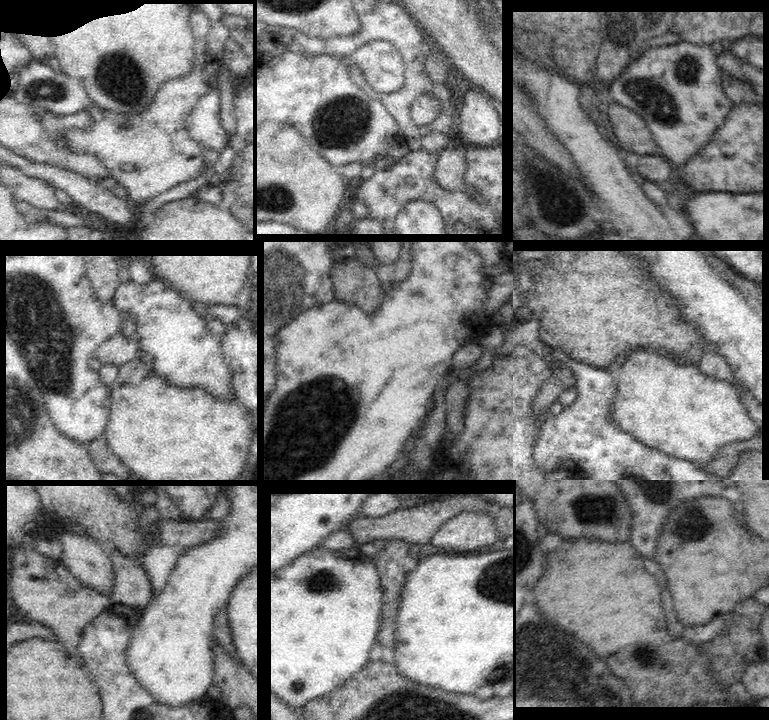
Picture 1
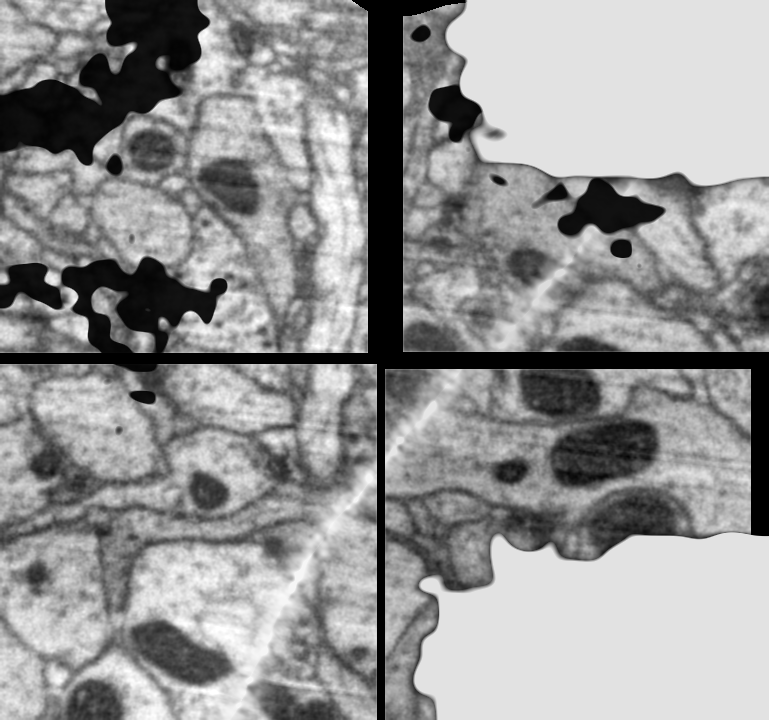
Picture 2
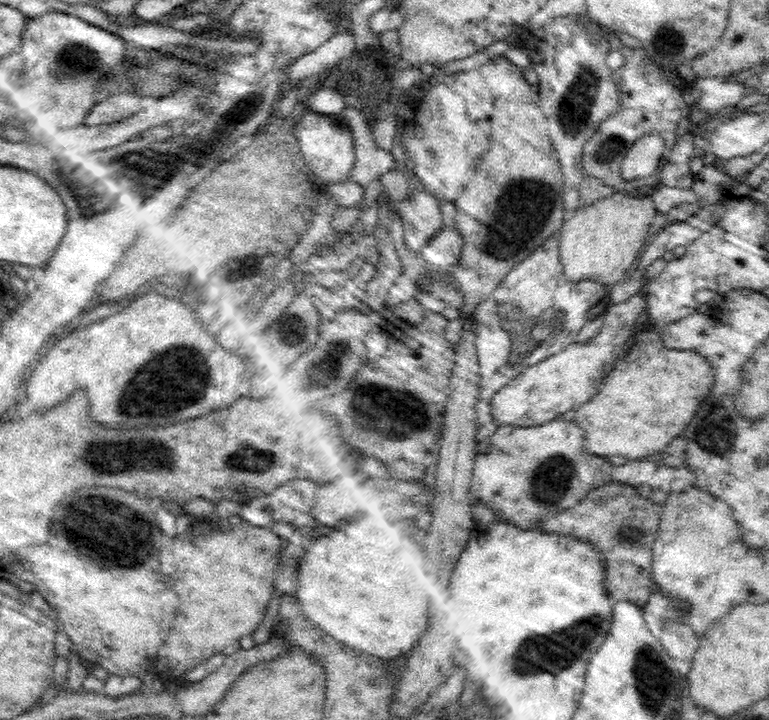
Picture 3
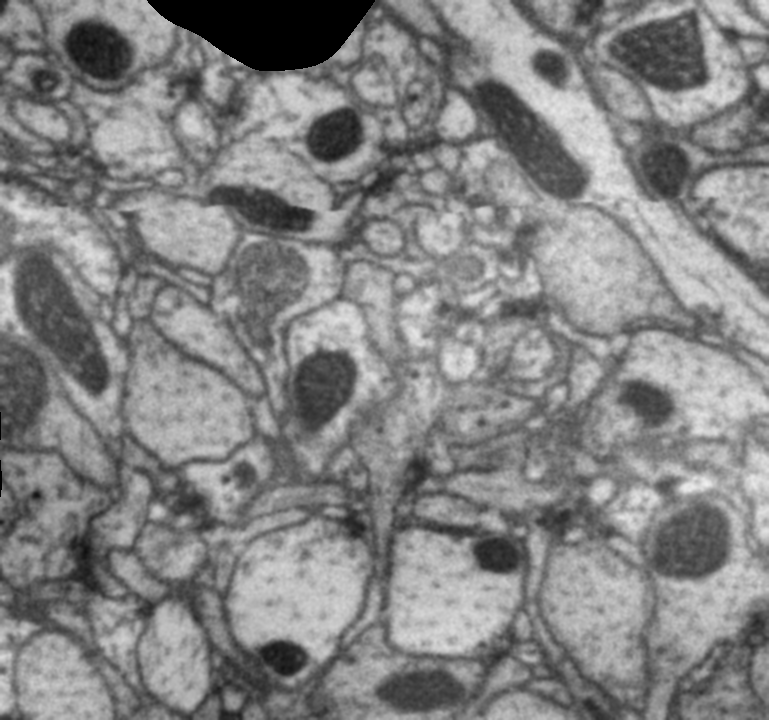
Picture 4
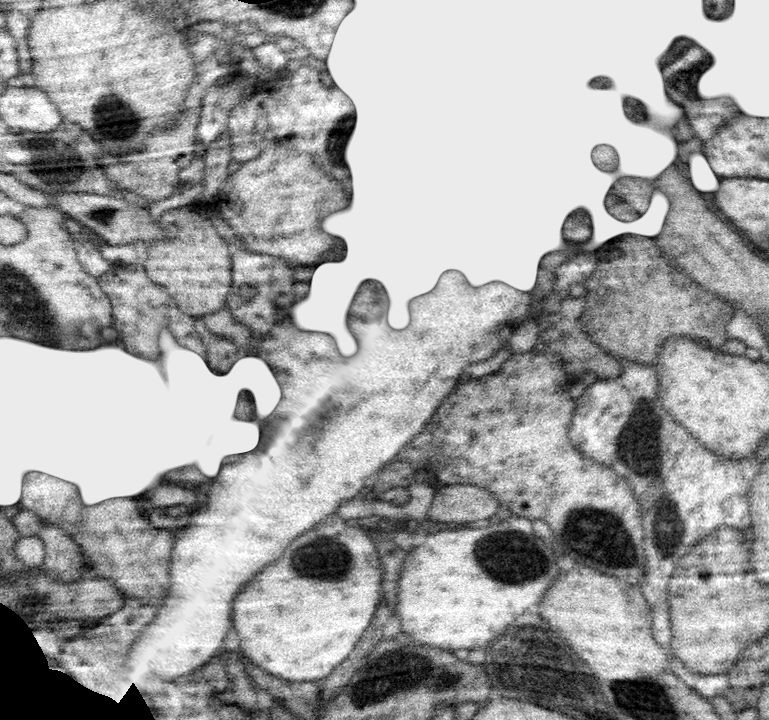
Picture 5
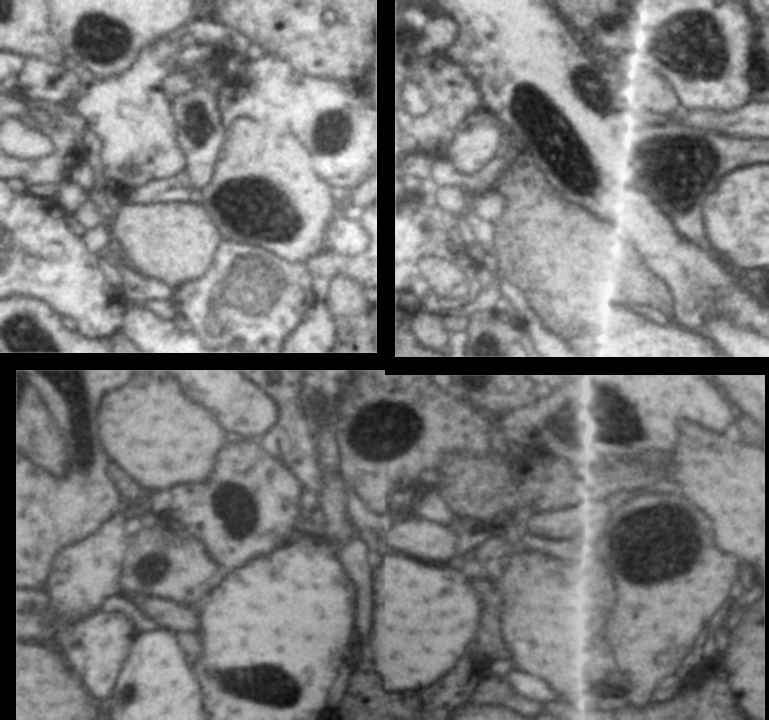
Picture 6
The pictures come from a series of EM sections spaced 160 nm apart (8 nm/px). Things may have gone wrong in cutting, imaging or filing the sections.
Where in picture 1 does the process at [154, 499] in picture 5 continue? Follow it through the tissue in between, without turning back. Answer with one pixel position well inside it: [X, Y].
[193, 496]

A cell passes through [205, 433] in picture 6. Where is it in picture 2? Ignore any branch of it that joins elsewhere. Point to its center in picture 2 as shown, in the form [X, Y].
[94, 419]

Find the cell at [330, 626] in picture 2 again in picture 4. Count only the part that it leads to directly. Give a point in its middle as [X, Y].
[452, 593]

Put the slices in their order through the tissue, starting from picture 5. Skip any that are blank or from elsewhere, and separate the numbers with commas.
5, 1, 4, 6, 3, 2

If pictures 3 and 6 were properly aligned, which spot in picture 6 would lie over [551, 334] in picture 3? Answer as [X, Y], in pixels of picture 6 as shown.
[216, 323]

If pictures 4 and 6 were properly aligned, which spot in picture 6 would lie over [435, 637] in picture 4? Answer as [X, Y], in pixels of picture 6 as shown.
[410, 671]

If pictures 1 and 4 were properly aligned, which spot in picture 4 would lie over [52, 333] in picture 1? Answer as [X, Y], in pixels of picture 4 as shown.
[60, 305]

